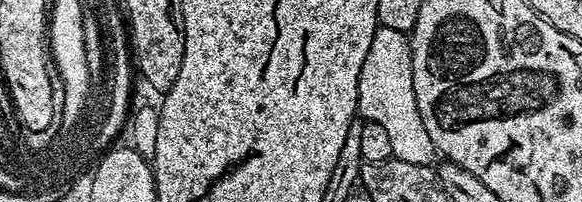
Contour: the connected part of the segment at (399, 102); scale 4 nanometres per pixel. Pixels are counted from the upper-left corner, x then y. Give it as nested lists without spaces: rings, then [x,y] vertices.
[[[380,26],[376,31],[374,40],[370,44],[370,52],[366,56],[366,64],[360,73],[360,83],[358,84],[358,92],[360,93],[360,100],[358,103],[359,117],[363,118],[365,122],[373,122],[374,124],[382,124],[382,128],[386,128],[390,139],[390,148],[392,149],[392,157],[398,160],[406,160],[406,164],[422,164],[429,165],[433,160],[432,157],[437,157],[438,151],[435,144],[430,140],[430,132],[426,132],[426,124],[422,124],[422,116],[418,112],[418,100],[414,100],[414,76],[412,75],[412,44],[409,35],[402,30],[395,30],[394,28],[386,28]]]

